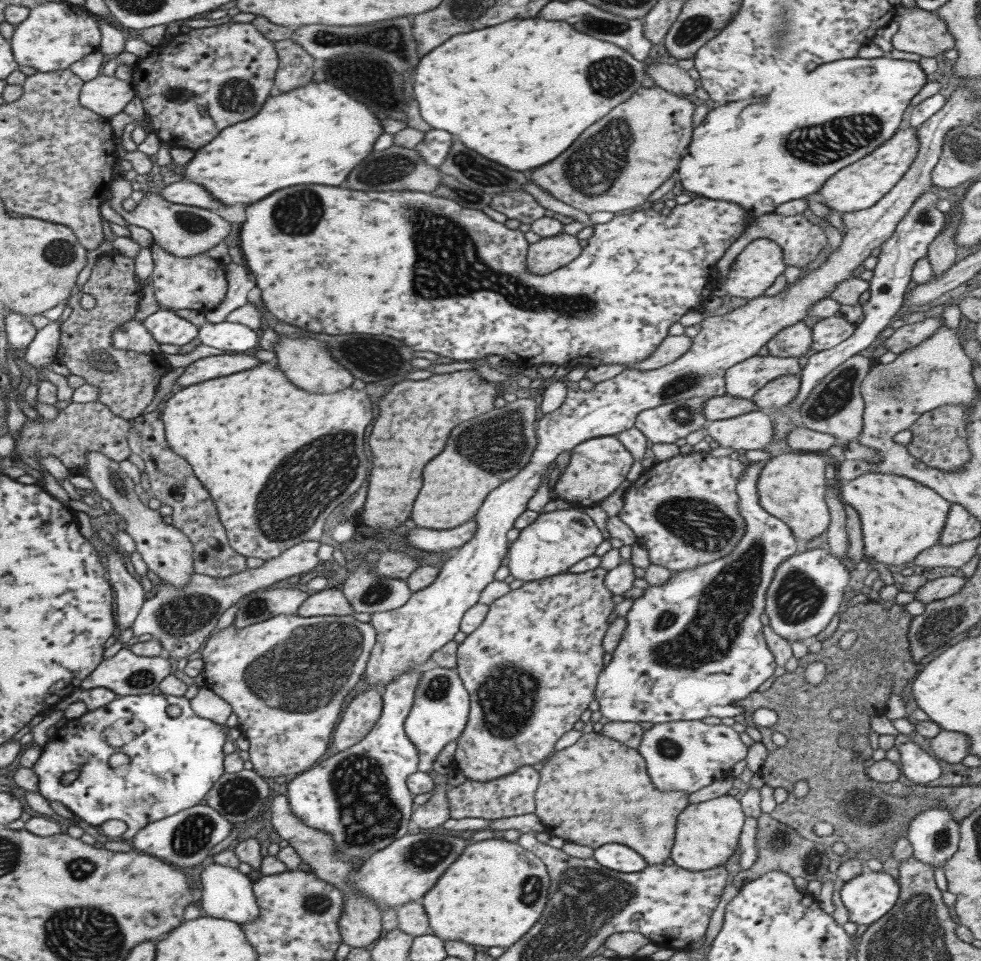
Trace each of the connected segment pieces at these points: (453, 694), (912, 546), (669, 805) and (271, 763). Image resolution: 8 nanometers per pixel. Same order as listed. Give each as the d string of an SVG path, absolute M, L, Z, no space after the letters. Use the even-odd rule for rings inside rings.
M436 667L420 674L411 706L403 723L403 732L416 750L417 771L429 772L443 746L458 738L465 728L468 710L467 691L454 669Z
M865 472L853 480L843 481L837 494L843 503L855 510L859 514L859 525L861 525L861 537L863 552L868 559L873 559L877 563L893 566L901 566L915 559L923 550L937 545L939 533L943 529L943 523L947 517L950 504L933 490L923 487L923 485L896 474L883 472Z
M583 733L575 743L559 751L552 751L538 771L539 780L534 792L534 812L539 818L543 832L592 849L602 844L623 844L639 853L651 866L662 864L670 857L674 841L677 815L689 804L686 792L659 792L649 780L642 756L600 733Z
M296 614L278 615L241 629L235 629L232 622L227 628L208 635L201 652L204 686L230 704L236 714L236 726L249 745L253 771L263 778L289 778L313 767L321 759L330 748L333 727L341 714L341 702L364 671L374 641L375 630L371 624L358 622L352 614L308 618Z

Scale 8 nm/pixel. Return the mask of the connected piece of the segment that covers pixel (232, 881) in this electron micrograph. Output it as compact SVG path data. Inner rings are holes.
M209 862L199 872L199 882L202 884L199 901L203 914L239 924L255 920L258 917L258 906L252 893L252 881L236 868Z

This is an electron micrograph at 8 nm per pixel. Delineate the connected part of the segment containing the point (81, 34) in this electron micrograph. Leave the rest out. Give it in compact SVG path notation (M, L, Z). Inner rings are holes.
M48 1L37 5L21 23L13 28L9 40L11 54L19 66L27 66L37 72L66 70L71 64L85 55L98 51L100 44L99 27L89 16L85 8L60 1L58 4Z

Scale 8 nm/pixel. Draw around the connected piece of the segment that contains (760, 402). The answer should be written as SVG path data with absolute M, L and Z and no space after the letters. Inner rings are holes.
M786 374L762 386L750 401L758 410L771 411L789 404L798 393L800 377L798 374Z

